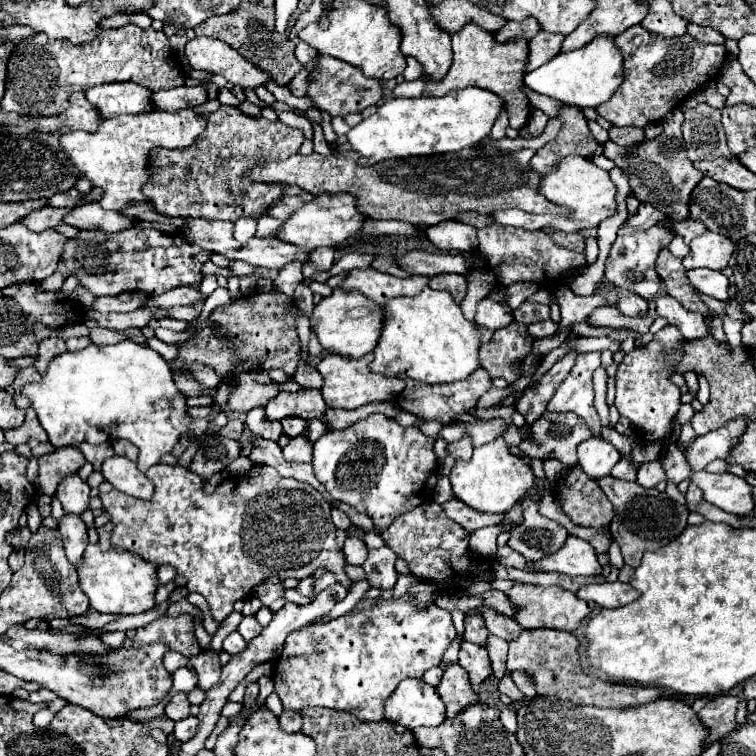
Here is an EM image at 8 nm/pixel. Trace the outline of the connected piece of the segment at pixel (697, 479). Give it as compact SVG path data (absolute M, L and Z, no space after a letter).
M705 470L691 474L691 482L701 488L703 498L715 506L719 506L725 512L743 516L749 514L755 504L751 496L751 486L745 482L745 478L739 478L735 474L709 474Z

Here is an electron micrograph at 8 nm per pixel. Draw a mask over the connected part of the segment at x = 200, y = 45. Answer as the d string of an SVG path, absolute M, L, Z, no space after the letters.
M203 36L189 40L185 46L185 56L195 70L221 74L227 78L227 82L235 86L255 90L271 80L267 72L255 68L247 58L215 38Z

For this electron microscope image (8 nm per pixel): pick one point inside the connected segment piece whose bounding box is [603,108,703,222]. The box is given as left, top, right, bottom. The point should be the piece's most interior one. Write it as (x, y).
(659, 172)

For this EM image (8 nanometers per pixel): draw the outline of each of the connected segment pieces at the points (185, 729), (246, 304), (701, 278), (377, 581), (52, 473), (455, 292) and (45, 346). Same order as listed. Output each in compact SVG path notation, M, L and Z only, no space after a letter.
M187 716L187 718L179 720L179 722L175 724L175 730L173 730L175 738L177 738L179 742L187 742L191 736L195 736L197 724L199 724L199 720L197 720L195 716Z
M279 290L271 292L259 292L253 296L243 296L233 304L217 308L205 322L203 330L195 334L185 344L179 344L181 352L179 356L171 362L175 370L175 384L185 396L215 396L213 390L205 390L191 374L181 372L179 364L181 362L203 362L211 366L217 374L221 374L223 380L233 380L241 372L249 370L271 370L271 368L281 368L287 376L295 374L297 364L301 360L301 342L297 336L297 326L295 326L295 304L291 298L287 298Z
M687 270L687 278L703 294L717 296L717 300L727 300L729 298L729 279L723 272Z
M391 548L369 550L369 558L363 564L367 572L367 582L379 590L391 590L397 582L395 560L397 560L397 554L391 552Z
M57 448L55 452L38 458L39 476L37 485L40 492L45 492L49 496L55 494L59 482L65 476L77 474L77 470L85 464L85 456L81 454L79 448Z
M435 276L429 284L433 290L445 290L455 302L461 302L467 294L467 280L463 276Z
M51 336L51 338L45 338L41 344L39 344L39 356L37 356L37 362L35 362L35 368L39 374L45 374L47 372L47 366L49 362L67 352L67 346L65 346L65 340L57 338L57 336Z

